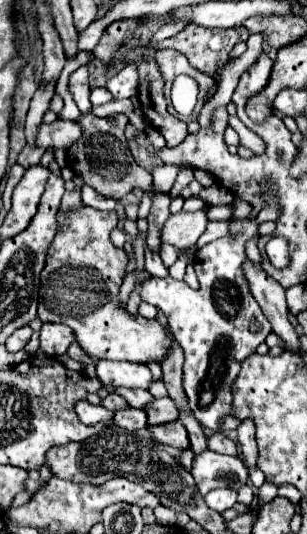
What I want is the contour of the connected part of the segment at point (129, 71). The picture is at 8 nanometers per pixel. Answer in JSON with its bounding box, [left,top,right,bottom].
[106,65,138,99]

